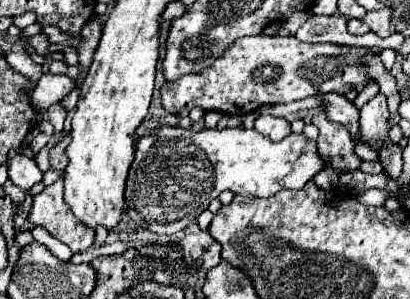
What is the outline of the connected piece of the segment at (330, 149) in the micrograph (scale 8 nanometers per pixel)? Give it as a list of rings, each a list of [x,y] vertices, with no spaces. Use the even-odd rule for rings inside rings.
[[[319,110],[313,116],[313,124],[319,128],[319,140],[317,140],[317,150],[319,156],[335,170],[357,170],[361,166],[361,158],[353,152],[355,142],[351,138],[351,132],[345,130],[345,126],[333,124],[327,120],[323,110]],[[339,158],[339,162],[337,162]]]

